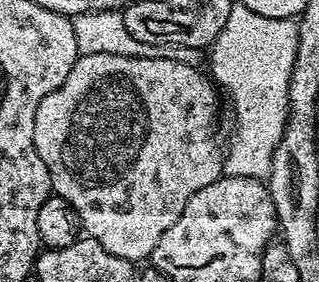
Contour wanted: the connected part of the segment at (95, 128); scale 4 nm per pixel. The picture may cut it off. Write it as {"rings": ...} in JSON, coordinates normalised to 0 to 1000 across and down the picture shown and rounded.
{"rings":[[[254,195],[245,220],[213,252],[213,280],[163,337],[138,337],[125,351],[125,379],[113,379],[113,450],[107,454],[107,504],[113,535],[125,535],[125,564],[138,564],[138,592],[157,599],[157,667],[185,699],[197,699],[213,723],[241,748],[245,770],[270,787],[257,809],[273,798],[295,798],[295,784],[320,784],[320,798],[345,798],[345,812],[395,812],[395,826],[307,826],[307,855],[326,876],[326,890],[351,890],[351,904],[376,904],[389,918],[423,933],[455,929],[461,918],[445,897],[470,911],[458,883],[473,890],[495,876],[505,840],[495,826],[514,833],[527,805],[577,748],[589,706],[614,691],[652,649],[677,649],[687,628],[702,613],[702,528],[690,511],[683,518],[683,486],[671,475],[671,411],[683,401],[687,319],[677,312],[668,284],[643,255],[605,245],[596,230],[580,230],[571,216],[542,216],[533,202],[492,202],[473,195],[464,202],[404,202],[401,195]]]}

